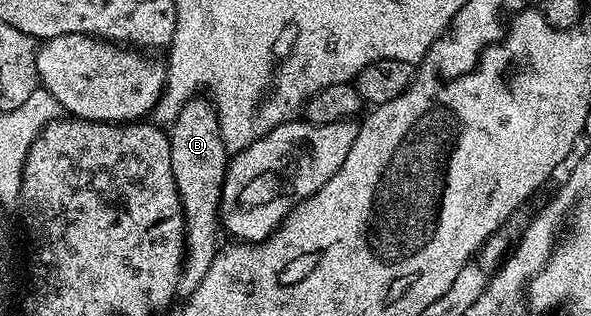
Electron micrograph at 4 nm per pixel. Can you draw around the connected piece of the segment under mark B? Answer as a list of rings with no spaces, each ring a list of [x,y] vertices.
[[[195,99],[186,102],[178,112],[177,119],[169,126],[168,132],[172,175],[176,179],[186,224],[186,255],[182,258],[182,278],[178,280],[178,292],[189,295],[196,291],[196,287],[200,287],[200,279],[208,275],[208,267],[212,267],[212,259],[220,248],[218,233],[220,234],[222,188],[226,178],[228,154],[220,135],[218,113],[209,100]]]

